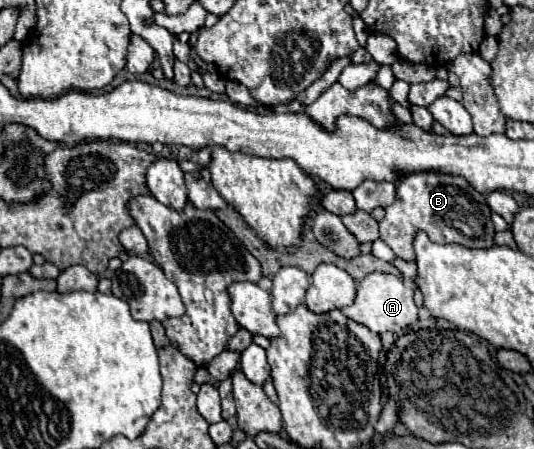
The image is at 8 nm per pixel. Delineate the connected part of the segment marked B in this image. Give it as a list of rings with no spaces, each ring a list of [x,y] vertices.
[[[407,172],[401,174],[395,182],[395,202],[385,206],[385,218],[379,222],[379,238],[403,260],[413,260],[413,236],[417,230],[425,230],[429,238],[437,244],[457,242],[469,248],[489,248],[493,246],[493,224],[491,210],[481,192],[477,192],[463,176],[443,174],[443,172]]]

